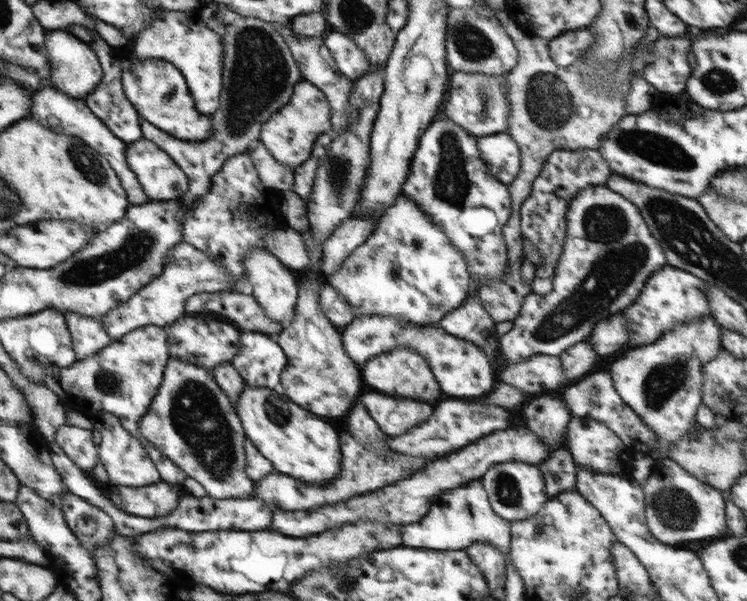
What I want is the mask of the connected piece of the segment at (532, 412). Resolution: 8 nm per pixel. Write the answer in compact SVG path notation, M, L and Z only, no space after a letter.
M548 394L532 398L523 406L521 417L524 423L548 444L550 441L564 440L572 416L562 394Z

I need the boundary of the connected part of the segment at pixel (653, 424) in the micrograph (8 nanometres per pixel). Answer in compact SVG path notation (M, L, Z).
M713 317L704 320L703 323L680 323L678 327L673 328L672 331L666 332L663 336L656 339L651 345L633 346L633 349L623 355L621 358L615 358L614 364L608 368L608 372L611 374L614 389L616 393L620 395L620 398L641 418L642 422L648 425L650 430L653 430L657 434L657 443L650 448L648 456L654 459L654 462L659 459L666 458L670 454L670 448L672 444L676 444L684 434L688 434L688 431L696 424L696 410L698 406L703 403L703 365L710 360L715 359L716 355L723 349L722 348L723 329L722 326Z

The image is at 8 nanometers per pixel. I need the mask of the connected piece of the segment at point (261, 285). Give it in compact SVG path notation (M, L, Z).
M255 250L249 253L245 261L248 281L252 284L253 298L260 304L272 322L280 323L283 328L294 323L297 315L299 286L289 268L267 250Z

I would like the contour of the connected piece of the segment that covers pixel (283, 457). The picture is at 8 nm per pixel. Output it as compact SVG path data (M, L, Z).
M245 386L234 407L242 421L246 438L270 459L275 471L316 486L324 486L339 478L343 470L340 431L331 427L324 418L300 408L298 403L284 394L256 386Z

